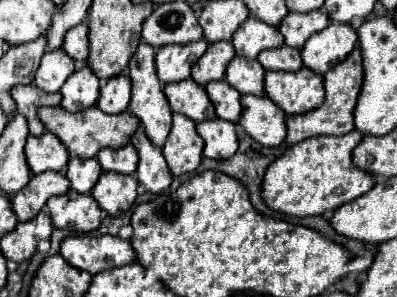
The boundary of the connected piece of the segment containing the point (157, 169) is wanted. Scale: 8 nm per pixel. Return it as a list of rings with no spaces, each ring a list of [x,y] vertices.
[[[143,126],[137,128],[137,132],[131,138],[131,144],[137,148],[139,154],[139,166],[137,166],[139,184],[143,184],[145,190],[153,194],[159,194],[165,188],[169,188],[173,176],[167,168],[163,152],[145,136]]]

